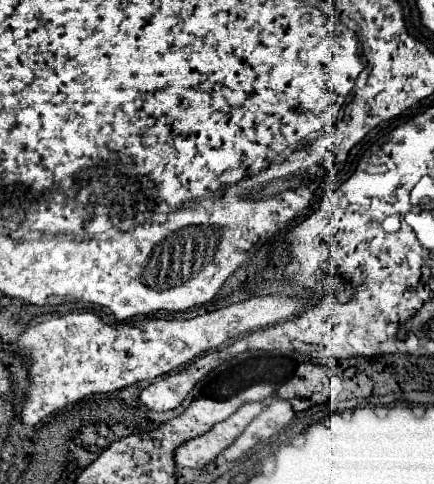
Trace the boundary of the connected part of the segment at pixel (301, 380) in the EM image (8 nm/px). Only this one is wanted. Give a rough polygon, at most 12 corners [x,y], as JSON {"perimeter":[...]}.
{"perimeter":[[302,362],[278,388],[296,412],[330,398],[332,372]]}

